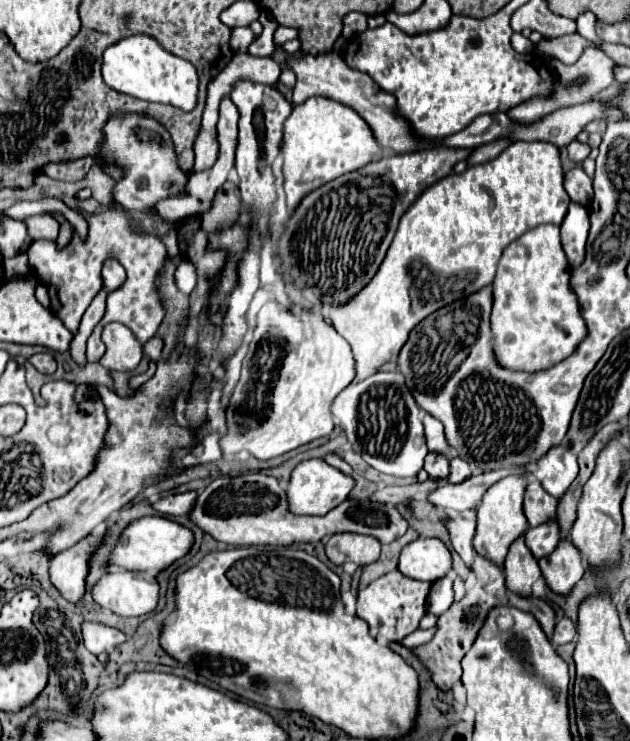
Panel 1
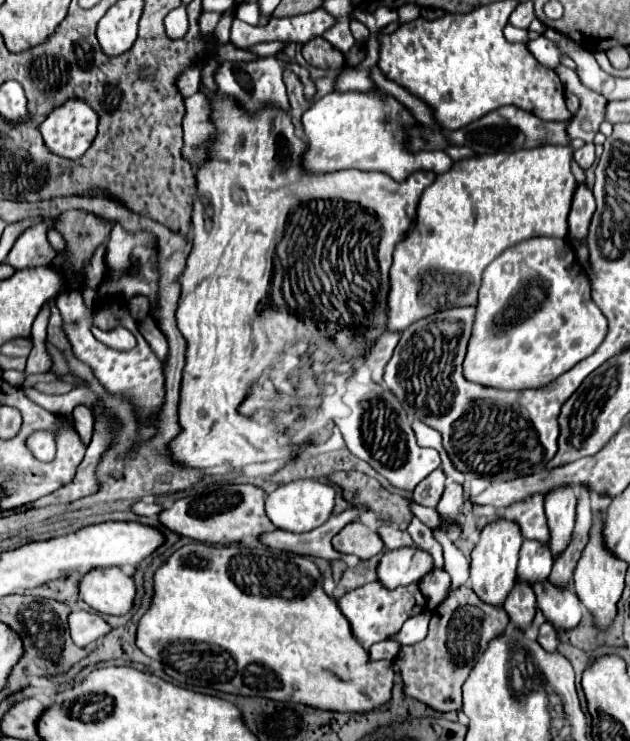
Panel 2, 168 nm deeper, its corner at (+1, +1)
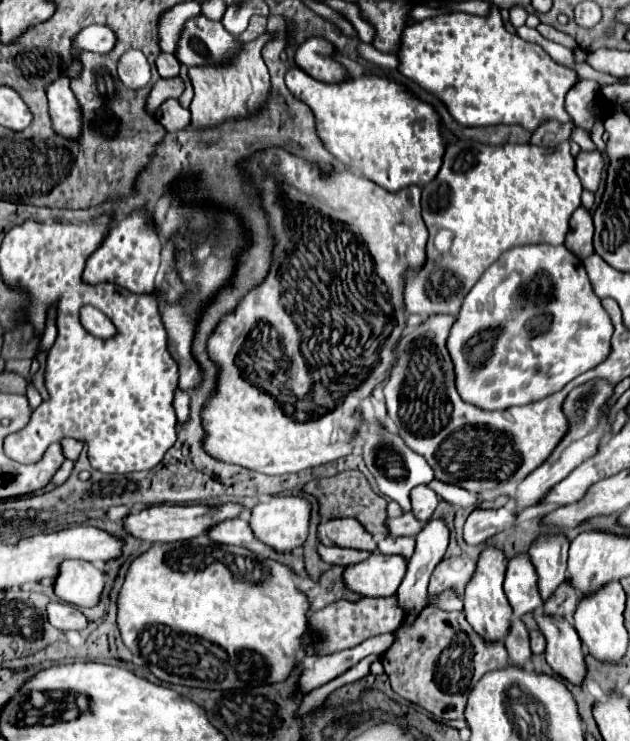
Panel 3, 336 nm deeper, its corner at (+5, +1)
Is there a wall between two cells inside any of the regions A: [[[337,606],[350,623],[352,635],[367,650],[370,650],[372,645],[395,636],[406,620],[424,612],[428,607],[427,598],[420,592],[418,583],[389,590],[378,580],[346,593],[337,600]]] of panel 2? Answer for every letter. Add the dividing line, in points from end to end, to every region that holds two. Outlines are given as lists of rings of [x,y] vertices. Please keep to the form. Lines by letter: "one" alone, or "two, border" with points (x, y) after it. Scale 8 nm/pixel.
A: one

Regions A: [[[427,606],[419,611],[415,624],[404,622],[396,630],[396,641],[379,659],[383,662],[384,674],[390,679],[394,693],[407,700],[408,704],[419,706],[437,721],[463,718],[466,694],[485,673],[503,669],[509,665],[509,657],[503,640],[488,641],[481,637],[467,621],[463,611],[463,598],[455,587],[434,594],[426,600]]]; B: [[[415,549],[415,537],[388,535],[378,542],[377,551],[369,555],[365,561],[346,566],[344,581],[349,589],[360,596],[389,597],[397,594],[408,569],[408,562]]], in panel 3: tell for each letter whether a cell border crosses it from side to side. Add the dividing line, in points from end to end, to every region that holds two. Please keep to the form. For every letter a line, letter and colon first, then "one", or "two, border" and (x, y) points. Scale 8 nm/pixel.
A: two, border (427, 606), (433, 605), (449, 611), (462, 610)
B: two, border (377, 550), (379, 549), (385, 554), (402, 554), (408, 560)

